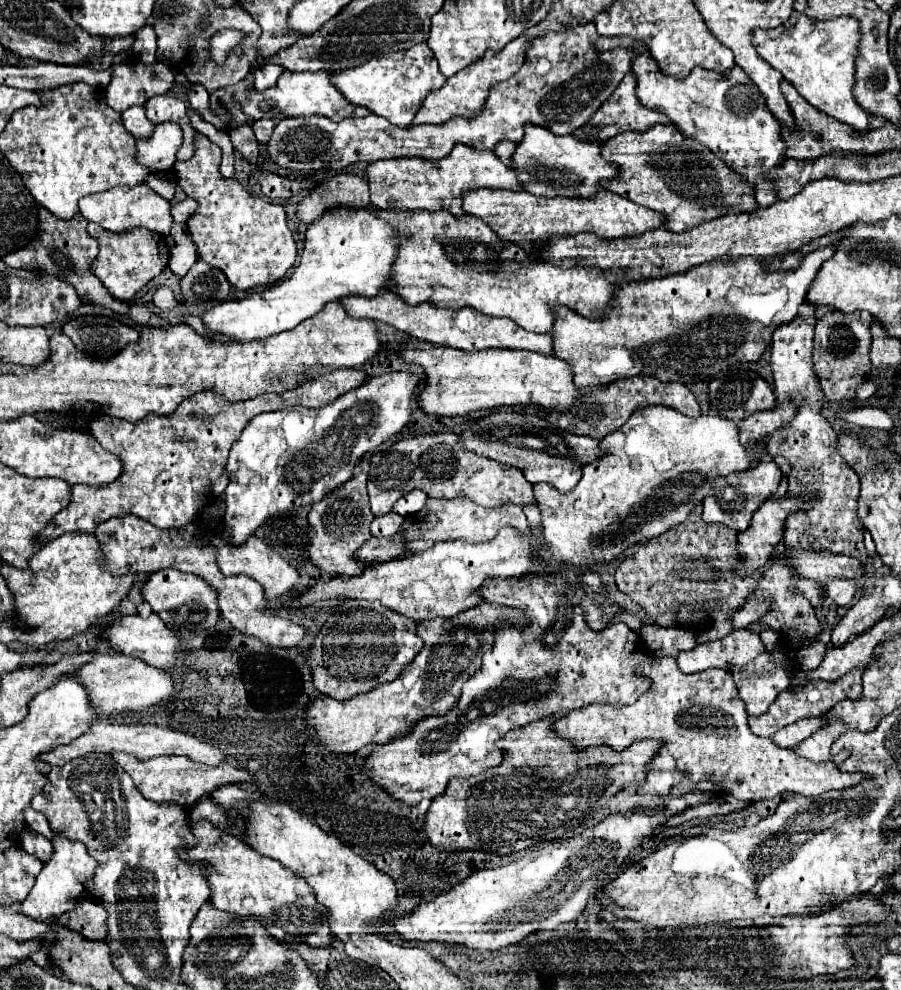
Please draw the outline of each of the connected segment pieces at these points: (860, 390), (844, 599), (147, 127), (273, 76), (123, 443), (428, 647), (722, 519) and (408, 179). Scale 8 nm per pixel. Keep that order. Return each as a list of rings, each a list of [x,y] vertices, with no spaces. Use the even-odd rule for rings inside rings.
[[[865,381],[856,389],[856,399],[865,401],[865,399],[869,399],[871,395],[875,395],[875,391],[877,391],[877,385],[871,383],[871,381]]]
[[[833,579],[823,585],[823,597],[837,605],[847,605],[851,603],[855,595],[855,581],[851,579]]]
[[[133,105],[121,113],[123,127],[135,137],[135,139],[145,139],[153,133],[155,125],[145,117],[145,107],[143,105]]]
[[[271,63],[263,65],[261,69],[255,69],[255,71],[253,71],[253,75],[255,75],[255,89],[257,89],[259,93],[263,93],[263,91],[275,87],[275,81],[279,79],[281,73],[283,73],[283,67],[271,65]]]
[[[323,369],[321,375],[311,377],[307,381],[301,381],[295,385],[295,389],[287,389],[283,393],[265,393],[247,401],[231,403],[225,401],[221,395],[215,395],[213,391],[199,391],[197,395],[191,395],[191,399],[185,399],[177,409],[175,415],[147,415],[147,419],[139,423],[131,423],[125,419],[115,419],[111,415],[101,415],[95,417],[91,423],[91,435],[111,453],[115,453],[125,469],[121,477],[105,487],[91,487],[91,485],[75,485],[71,491],[71,503],[59,511],[49,525],[45,527],[41,541],[55,539],[67,531],[89,531],[95,533],[99,523],[111,519],[111,517],[125,517],[125,515],[135,515],[139,519],[145,519],[147,523],[159,527],[159,529],[171,529],[171,527],[183,527],[193,521],[193,517],[199,513],[199,509],[211,505],[217,495],[221,495],[229,483],[229,475],[225,473],[225,463],[231,445],[239,439],[239,433],[247,423],[267,411],[279,411],[287,405],[301,405],[301,407],[323,407],[337,399],[339,395],[361,387],[365,383],[367,375],[361,369]]]
[[[487,601],[479,603],[477,607],[471,607],[451,619],[429,619],[417,625],[417,633],[423,639],[423,649],[419,651],[419,655],[413,659],[413,663],[409,663],[401,675],[391,681],[391,683],[383,683],[379,687],[375,687],[369,693],[363,695],[355,695],[351,699],[345,701],[337,701],[331,697],[319,697],[311,703],[311,707],[307,709],[307,721],[313,727],[313,733],[321,739],[323,745],[327,745],[333,753],[355,753],[361,747],[369,745],[369,743],[387,743],[395,737],[403,737],[409,735],[415,727],[415,723],[423,721],[429,715],[445,715],[459,699],[461,695],[461,685],[467,681],[469,675],[473,675],[479,667],[481,667],[481,657],[485,651],[491,651],[493,647],[493,639],[495,639],[495,621],[499,623],[509,623],[517,629],[525,629],[525,613],[521,609],[513,609],[513,607],[503,607],[503,605],[491,605]]]
[[[761,461],[759,465],[755,465],[747,471],[731,473],[727,477],[715,479],[715,483],[711,483],[711,495],[707,495],[703,499],[703,521],[721,523],[735,531],[745,531],[751,523],[753,513],[777,489],[779,481],[781,481],[781,469],[773,461]]]
[[[455,145],[451,155],[439,163],[423,159],[389,159],[375,161],[367,169],[367,181],[371,189],[371,203],[377,209],[389,211],[449,211],[455,217],[465,217],[461,207],[463,193],[475,189],[509,189],[521,191],[523,183],[517,179],[517,171],[505,167],[493,151],[477,151],[467,145]]]

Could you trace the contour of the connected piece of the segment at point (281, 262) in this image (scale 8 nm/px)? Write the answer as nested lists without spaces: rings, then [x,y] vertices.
[[[195,131],[193,145],[195,155],[189,161],[177,161],[175,171],[187,197],[199,203],[197,211],[187,221],[187,233],[197,247],[199,259],[221,269],[237,289],[247,291],[275,285],[287,275],[297,257],[295,239],[287,227],[283,205],[251,195],[235,179],[223,179],[219,175],[221,149],[203,133]]]

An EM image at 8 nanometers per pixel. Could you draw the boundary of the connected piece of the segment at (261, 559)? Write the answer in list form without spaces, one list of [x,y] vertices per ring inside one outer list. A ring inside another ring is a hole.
[[[215,531],[215,535],[211,535],[211,543],[217,547],[219,569],[225,575],[249,575],[251,579],[255,579],[263,587],[265,597],[273,607],[283,607],[283,601],[293,595],[293,587],[301,579],[299,571],[291,563],[287,563],[281,555],[277,555],[269,545],[265,545],[261,539],[257,539],[255,535],[251,535],[245,543],[235,547],[231,543],[225,543],[219,535],[219,531]]]

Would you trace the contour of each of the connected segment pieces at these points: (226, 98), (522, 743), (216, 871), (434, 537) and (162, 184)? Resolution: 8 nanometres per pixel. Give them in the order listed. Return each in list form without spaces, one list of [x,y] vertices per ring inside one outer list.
[[[247,75],[243,81],[239,81],[233,87],[217,89],[209,97],[209,107],[221,119],[223,129],[237,129],[243,125],[253,125],[253,119],[241,111],[241,103],[235,101],[235,97],[233,97],[233,93],[239,93],[239,91],[245,91],[245,93],[253,91],[251,75]]]
[[[549,715],[543,721],[539,719],[515,731],[509,731],[503,739],[497,741],[497,745],[505,753],[501,765],[467,779],[451,779],[445,793],[435,797],[427,811],[425,831],[429,841],[435,847],[443,847],[447,851],[477,849],[497,855],[509,855],[545,839],[563,837],[569,831],[581,827],[587,817],[601,811],[625,785],[635,783],[639,777],[647,775],[647,765],[659,753],[659,743],[655,743],[655,739],[631,743],[631,747],[627,747],[625,751],[615,751],[607,745],[575,749],[571,741],[559,737],[559,733],[553,731],[557,719],[559,715]]]
[[[201,821],[201,823],[195,823],[195,825],[189,823],[189,829],[197,837],[199,843],[193,849],[181,849],[179,855],[183,855],[183,859],[189,859],[189,861],[205,861],[205,863],[209,863],[207,879],[209,879],[209,887],[211,887],[211,903],[213,903],[213,907],[217,907],[221,911],[229,911],[229,913],[239,915],[239,917],[255,917],[267,927],[267,931],[275,939],[285,941],[285,943],[309,943],[309,945],[315,945],[315,947],[329,947],[337,939],[335,935],[329,933],[327,907],[323,907],[315,899],[315,893],[311,891],[311,885],[307,883],[307,879],[293,875],[293,871],[283,867],[283,863],[259,855],[247,843],[239,841],[237,837],[225,835],[223,831],[215,829],[207,821]]]
[[[455,497],[455,499],[429,499],[427,505],[423,507],[423,511],[405,517],[405,521],[401,525],[401,533],[407,541],[407,547],[415,553],[415,551],[427,551],[435,543],[441,543],[441,541],[463,539],[467,543],[483,543],[483,541],[493,539],[495,533],[505,525],[513,525],[525,533],[529,531],[529,523],[519,505],[503,503],[499,507],[485,509],[485,507],[473,505],[473,501],[469,501],[465,497]]]
[[[151,173],[145,181],[153,191],[157,191],[161,197],[165,199],[173,199],[173,193],[175,193],[175,181],[167,175],[167,173]]]

